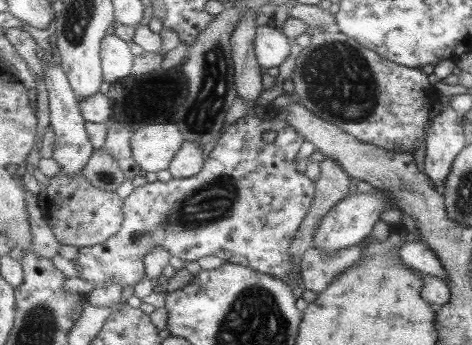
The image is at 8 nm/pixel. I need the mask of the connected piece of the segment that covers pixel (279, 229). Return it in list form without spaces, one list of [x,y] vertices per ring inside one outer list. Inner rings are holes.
[[[247,113],[225,126],[203,169],[197,175],[187,180],[156,180],[133,189],[125,198],[122,230],[105,244],[78,249],[77,259],[72,262],[79,277],[93,283],[95,289],[113,284],[123,287],[137,285],[146,278],[147,255],[155,248],[163,247],[171,256],[185,262],[215,256],[225,262],[253,267],[257,272],[282,280],[289,279],[295,269],[291,254],[294,250],[293,240],[316,198],[316,182],[297,172],[295,165],[295,157],[305,140],[306,136],[299,133],[284,117],[281,117],[279,125],[275,125],[275,117],[271,121],[263,121],[256,114]],[[267,131],[277,133],[273,143],[265,141]]]

